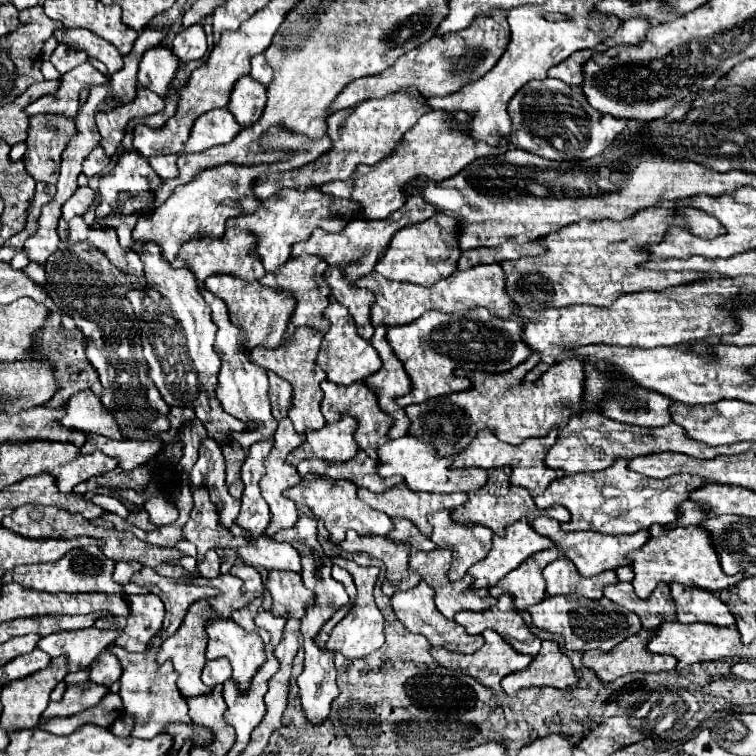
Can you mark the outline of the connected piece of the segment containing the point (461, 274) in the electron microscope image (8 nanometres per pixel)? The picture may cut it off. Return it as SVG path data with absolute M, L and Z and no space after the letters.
M499 263L491 265L475 265L467 271L455 271L453 275L441 279L437 285L431 285L429 289L409 283L397 283L397 281L385 281L379 273L369 273L355 281L357 287L369 289L375 295L375 303L371 307L371 325L407 325L421 317L425 311L441 311L441 313L465 313L477 307L485 307L491 315L499 319L513 317L513 301L509 301L509 295L505 293L505 275Z

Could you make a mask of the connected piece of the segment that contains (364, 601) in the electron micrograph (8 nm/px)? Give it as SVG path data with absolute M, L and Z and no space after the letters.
M335 557L333 563L351 573L351 577L355 579L355 585L357 585L357 599L355 599L355 605L347 613L347 617L343 617L343 621L333 627L325 647L329 651L333 651L333 653L341 653L347 659L369 657L385 643L385 637L383 637L383 615L381 615L381 611L377 609L377 605L373 601L373 585L377 581L379 569L377 567L361 567L361 565L353 563L353 561L347 561L347 559L341 559L341 557Z

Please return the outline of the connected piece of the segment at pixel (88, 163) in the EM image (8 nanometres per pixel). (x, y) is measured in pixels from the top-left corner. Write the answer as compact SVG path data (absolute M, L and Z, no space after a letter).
M101 145L83 161L83 173L87 177L93 177L93 175L101 175L105 173L109 167L109 157L105 155L105 151L101 149Z

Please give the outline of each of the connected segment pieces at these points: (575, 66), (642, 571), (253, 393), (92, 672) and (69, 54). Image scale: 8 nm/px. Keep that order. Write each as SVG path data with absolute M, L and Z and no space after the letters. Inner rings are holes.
M575 51L565 61L551 67L548 71L548 77L561 79L567 85L577 87L581 83L581 65L583 65L583 61L589 59L589 55L591 55L591 51Z
M651 527L649 541L633 553L633 589L639 599L647 599L651 591L663 581L663 583L681 583L689 587L699 587L711 593L719 593L721 589L727 589L729 585L735 585L743 579L743 573L737 573L733 577L725 575L721 571L721 565L717 561L717 555L713 553L713 547L709 545L709 535L701 527L671 527L669 531L663 527Z
M199 283L199 289L201 289L207 305L211 307L213 323L219 329L217 331L217 339L215 339L215 349L217 349L217 355L221 359L221 371L219 371L219 377L217 377L217 399L219 399L219 403L223 407L223 411L227 411L229 415L241 419L247 425L245 431L233 433L233 439L243 447L243 451L247 455L253 443L271 439L271 435L277 429L277 421L271 415L271 407L269 407L269 393L267 393L269 379L267 379L267 371L261 369L259 365L251 363L247 353L241 349L239 341L241 341L243 333L241 333L241 329L233 327L233 323L229 321L229 313L227 313L225 303L219 297L213 297L213 293L205 291L203 283ZM251 423L255 423L253 429L251 429Z
M101 653L89 669L89 681L105 685L105 687L119 681L119 677L121 677L121 665L117 657L113 657L111 653Z
M59 43L57 49L55 49L53 55L51 55L51 63L55 65L55 69L57 69L59 73L67 73L69 69L73 69L73 67L85 63L85 61L87 61L87 55L85 55L85 53L75 51L75 49L71 49L71 47L65 47L63 43Z

